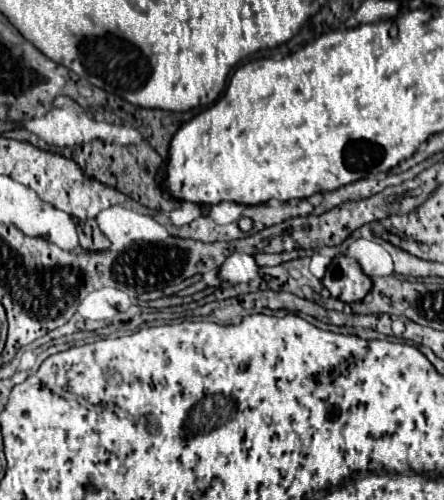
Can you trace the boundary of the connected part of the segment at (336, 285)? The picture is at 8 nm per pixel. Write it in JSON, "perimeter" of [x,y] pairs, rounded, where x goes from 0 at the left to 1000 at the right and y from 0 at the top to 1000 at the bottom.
{"perimeter":[[[761,510],[748,518],[748,526],[734,538],[734,550],[725,554],[725,570],[743,582],[748,594],[775,606],[815,602],[838,578],[833,554],[824,554],[806,522],[797,522],[784,510]]]}

